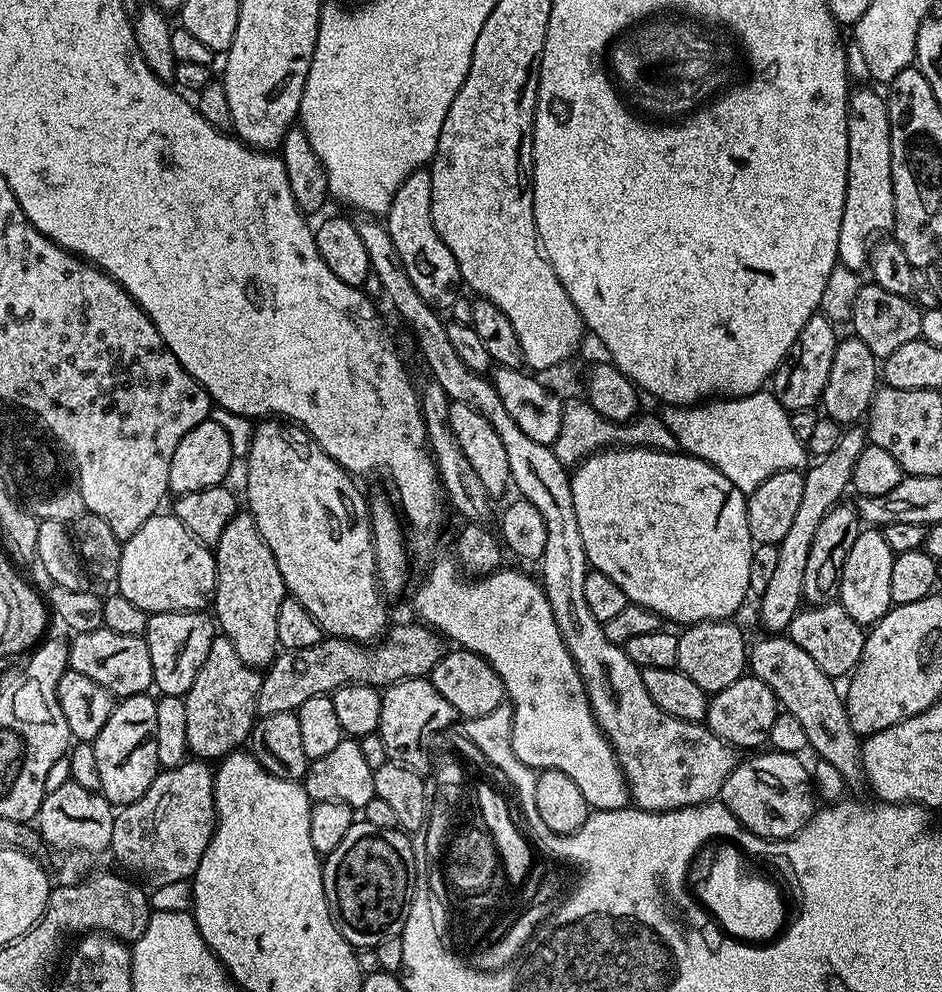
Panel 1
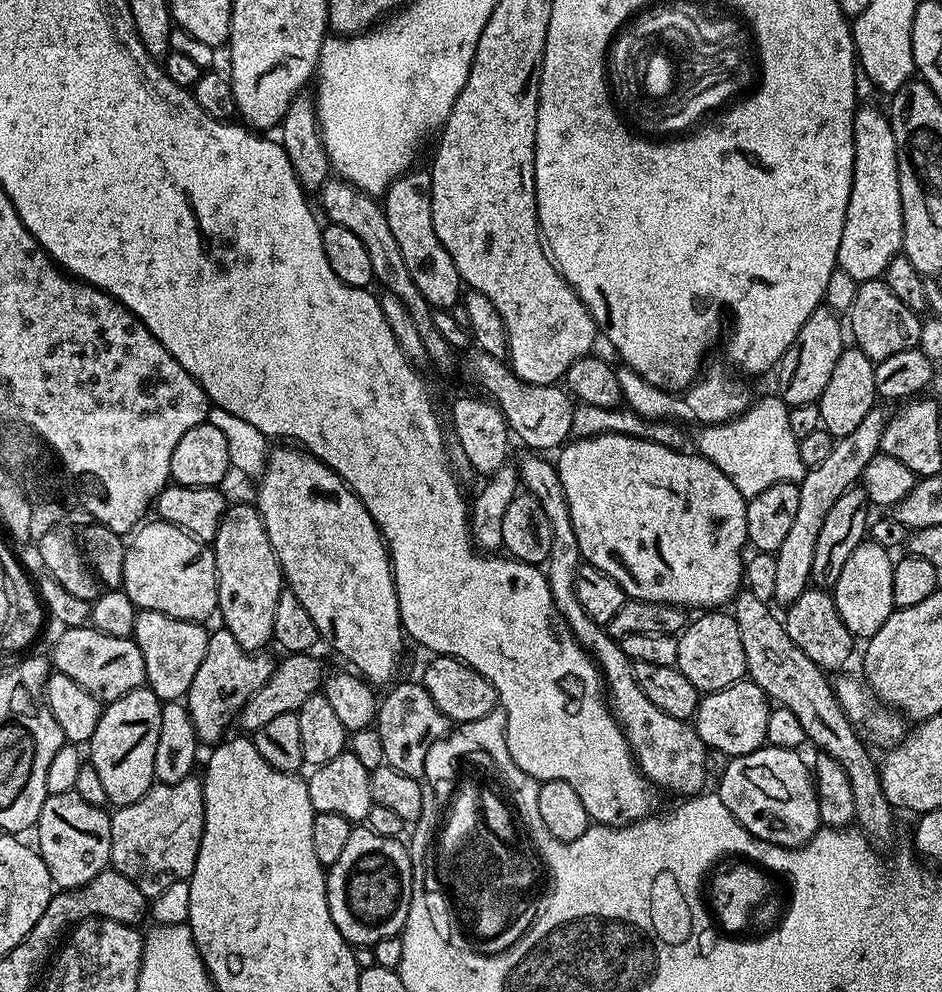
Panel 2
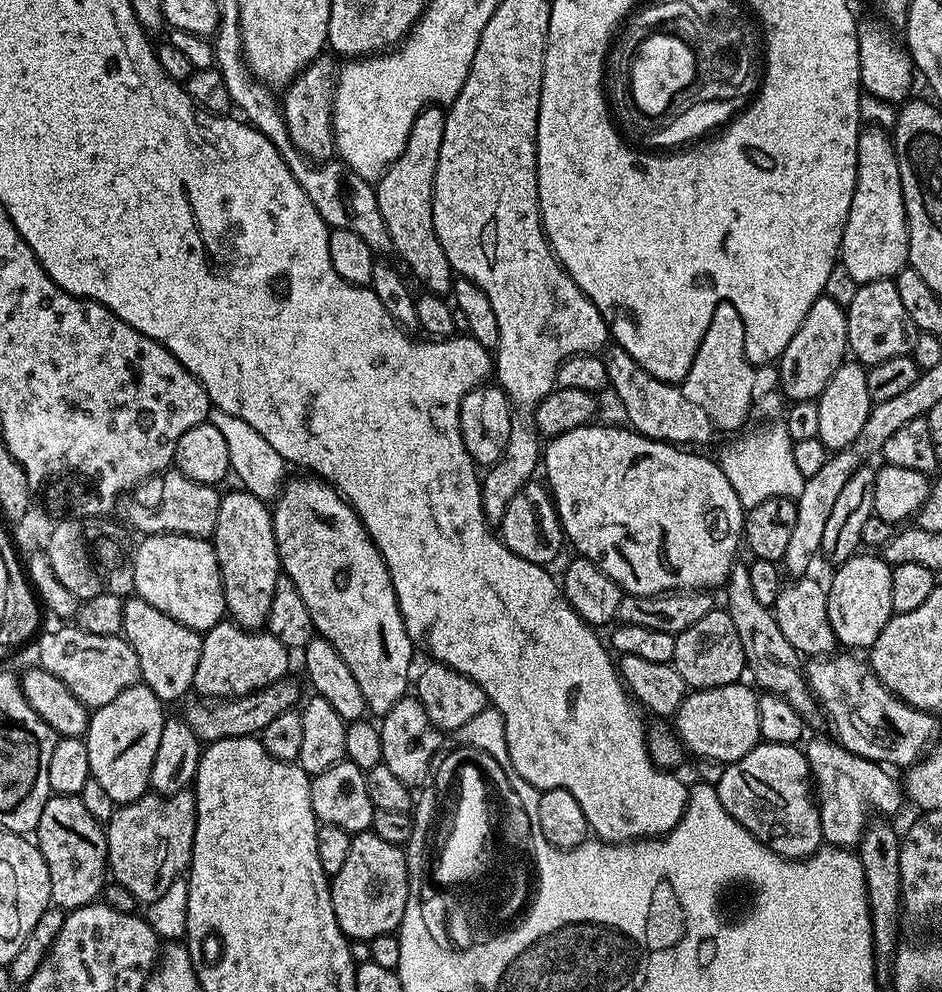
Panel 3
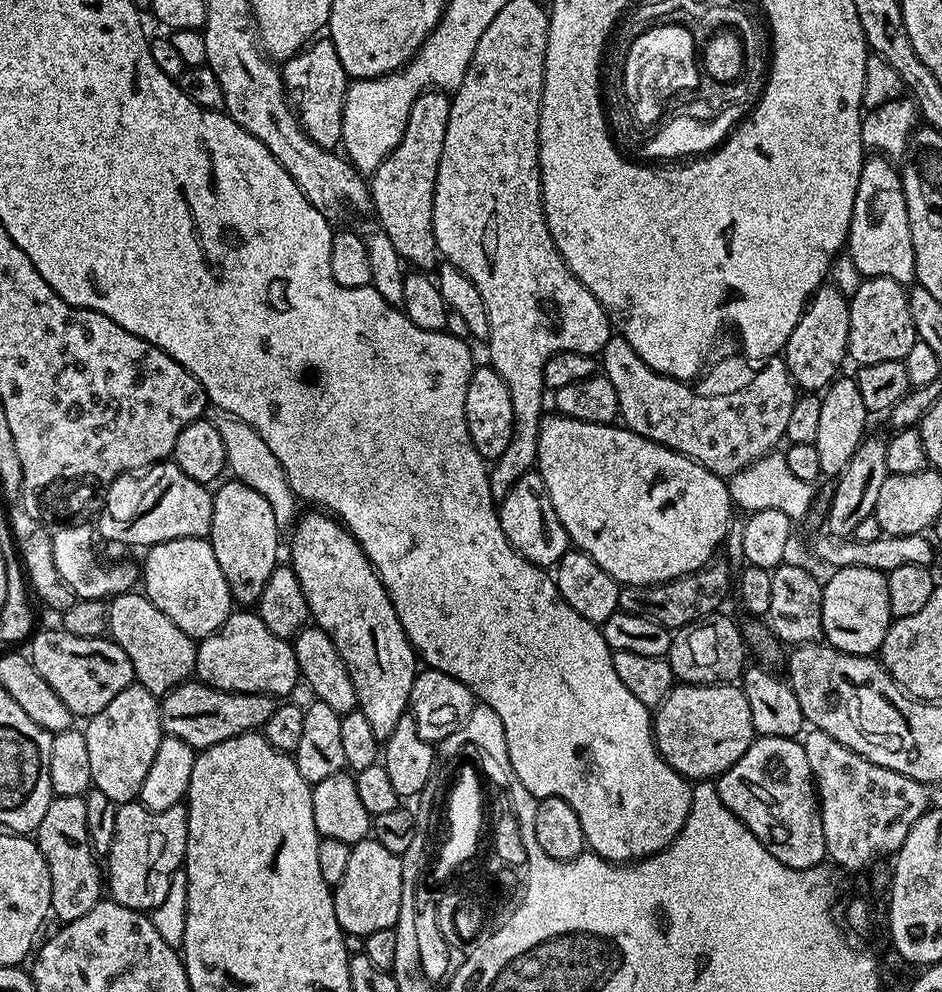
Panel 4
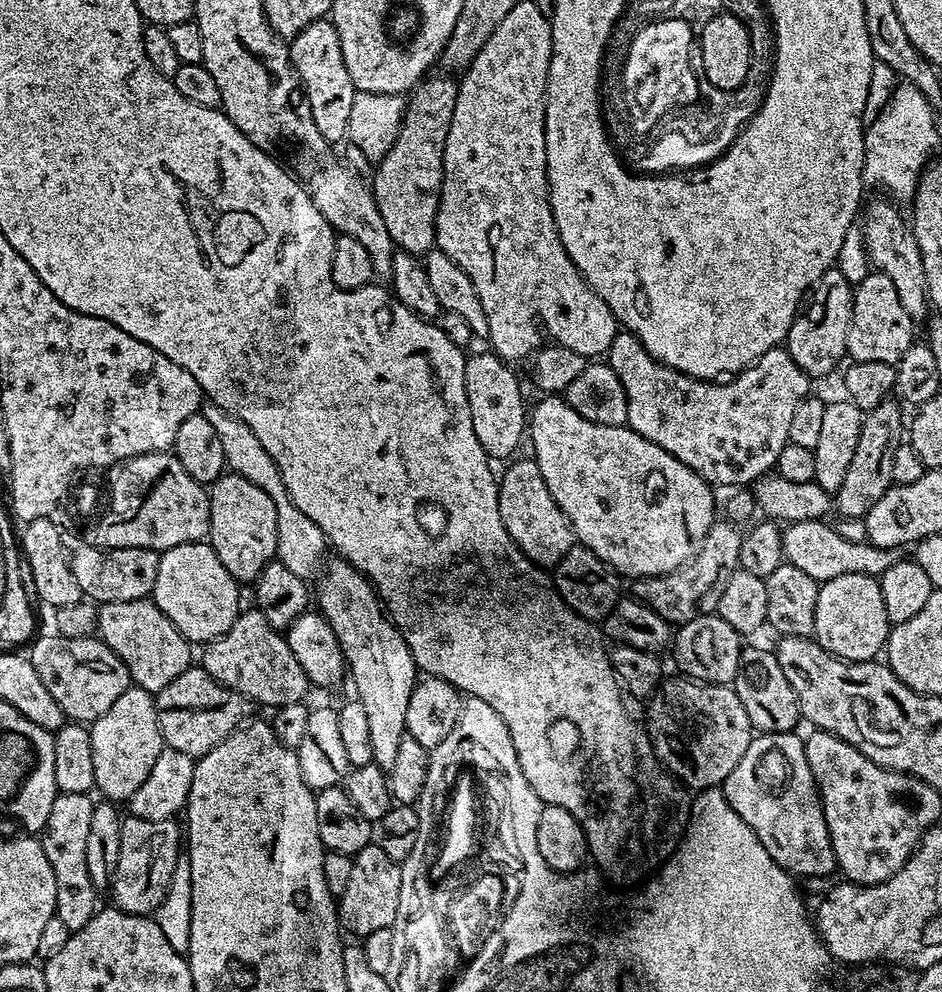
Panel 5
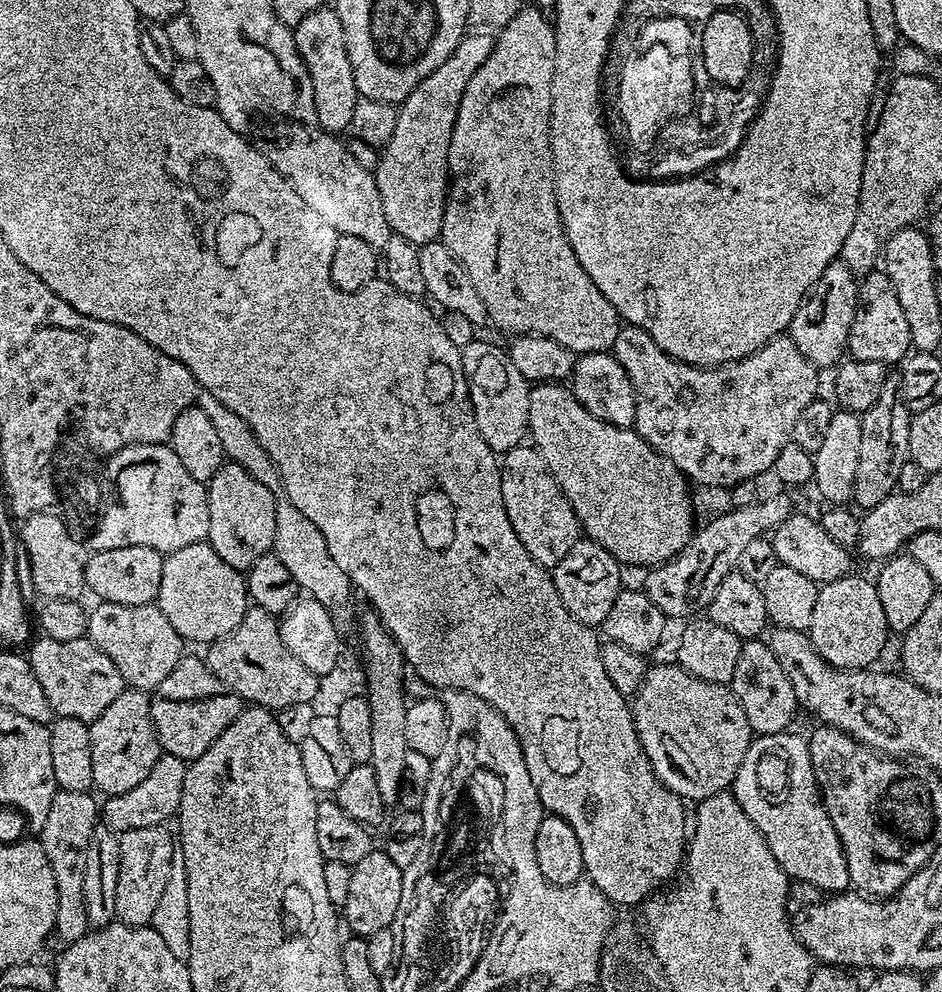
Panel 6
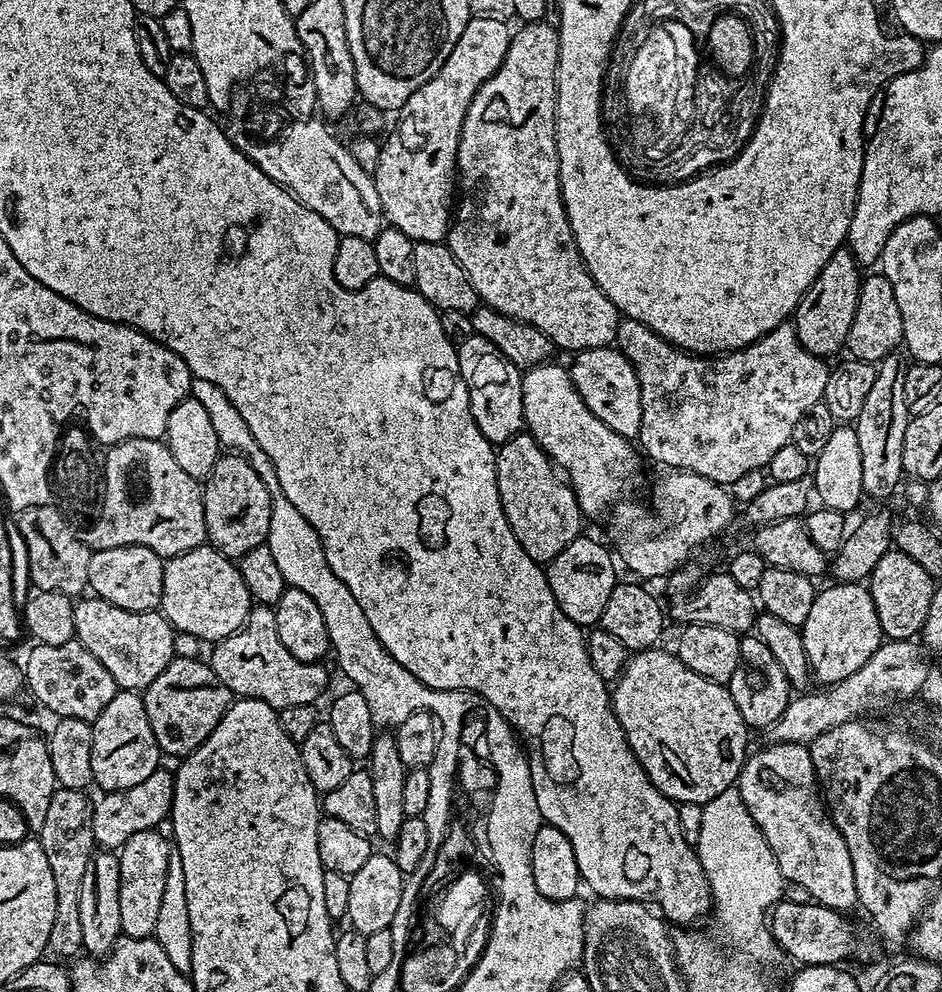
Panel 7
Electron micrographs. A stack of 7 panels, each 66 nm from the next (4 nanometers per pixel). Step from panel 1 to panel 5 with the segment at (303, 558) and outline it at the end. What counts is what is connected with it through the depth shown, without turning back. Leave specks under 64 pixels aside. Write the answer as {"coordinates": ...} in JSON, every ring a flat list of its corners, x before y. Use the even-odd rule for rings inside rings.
{"coordinates":[[332,558,328,569,319,573,314,584,314,600,318,603,318,610,330,622,330,630,338,638,342,646,344,663,347,675,352,676,352,684,356,687,355,699,362,702,367,715,368,727,370,729,370,747,374,750,372,763,382,769,394,766,394,757,398,755,398,745,406,735,406,706,410,706,410,694,416,689,418,683,418,669,402,634,392,622,381,599,376,595,372,581,361,574,359,570,347,560]]}

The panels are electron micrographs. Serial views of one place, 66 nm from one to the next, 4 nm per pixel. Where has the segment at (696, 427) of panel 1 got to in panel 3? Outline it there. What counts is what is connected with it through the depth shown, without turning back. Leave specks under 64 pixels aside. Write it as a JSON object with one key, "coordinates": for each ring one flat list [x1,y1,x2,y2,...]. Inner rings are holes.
{"coordinates":[[782,422,770,424,732,441,719,456,718,463,746,510,776,496,796,499,801,496,806,482,795,465,792,439]]}

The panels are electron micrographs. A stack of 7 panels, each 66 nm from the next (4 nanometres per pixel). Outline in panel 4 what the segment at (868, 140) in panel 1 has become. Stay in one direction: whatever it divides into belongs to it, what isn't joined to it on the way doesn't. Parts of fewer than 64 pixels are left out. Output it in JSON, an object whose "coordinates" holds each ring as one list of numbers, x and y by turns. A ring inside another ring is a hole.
{"coordinates":[[872,154,865,159,860,177,858,178,858,190,854,194,854,214,850,218,850,230,846,254,858,266,861,277,885,276,894,278,894,282,908,286,916,279,916,267,914,266,914,242,910,234,910,218,906,210,906,198,904,197,904,183,900,181,900,172,891,159,879,154]]}

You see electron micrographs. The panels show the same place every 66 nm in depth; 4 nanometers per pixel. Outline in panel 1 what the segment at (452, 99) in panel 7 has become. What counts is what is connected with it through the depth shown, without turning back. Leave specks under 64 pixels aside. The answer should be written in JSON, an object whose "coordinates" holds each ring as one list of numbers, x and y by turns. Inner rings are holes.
{"coordinates":[[414,171,402,182,402,186,398,186,398,194,394,194,386,223,390,238,394,238,394,250,398,250,398,258,402,258,402,266,406,266,410,282,414,282,414,290,422,294,422,298,431,308,451,310,454,302,462,296,460,267,458,262,454,262,454,254,450,254,450,246,442,242,434,226,431,171]]}

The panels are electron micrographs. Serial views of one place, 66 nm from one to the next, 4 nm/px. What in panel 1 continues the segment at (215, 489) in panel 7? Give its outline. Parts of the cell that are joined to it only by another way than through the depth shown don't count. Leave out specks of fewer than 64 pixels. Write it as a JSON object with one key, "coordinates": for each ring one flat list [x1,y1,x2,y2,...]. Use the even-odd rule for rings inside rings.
{"coordinates":[[250,514,236,515,230,526,222,530,218,545,218,628,228,637,230,646,238,650,238,658,242,658,246,666,264,670,276,659,276,611,285,598,282,574,278,574,274,554,270,554,262,534,258,534,254,518]]}

